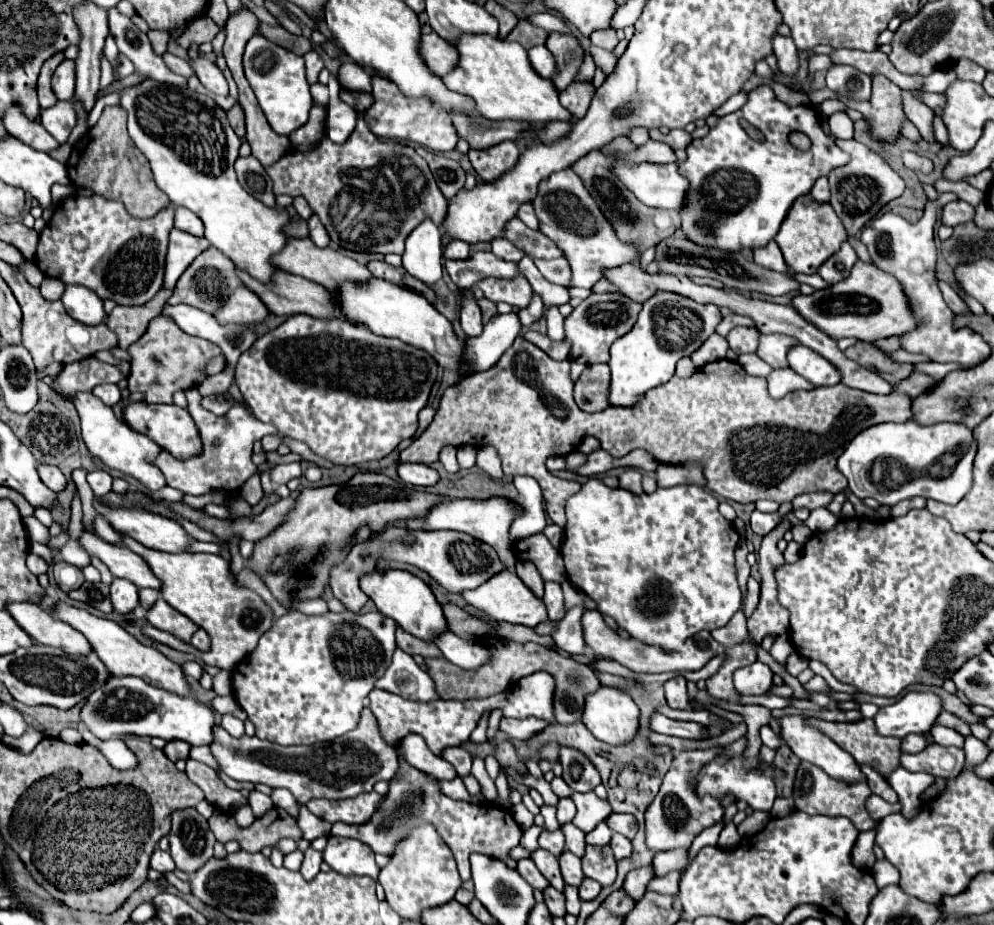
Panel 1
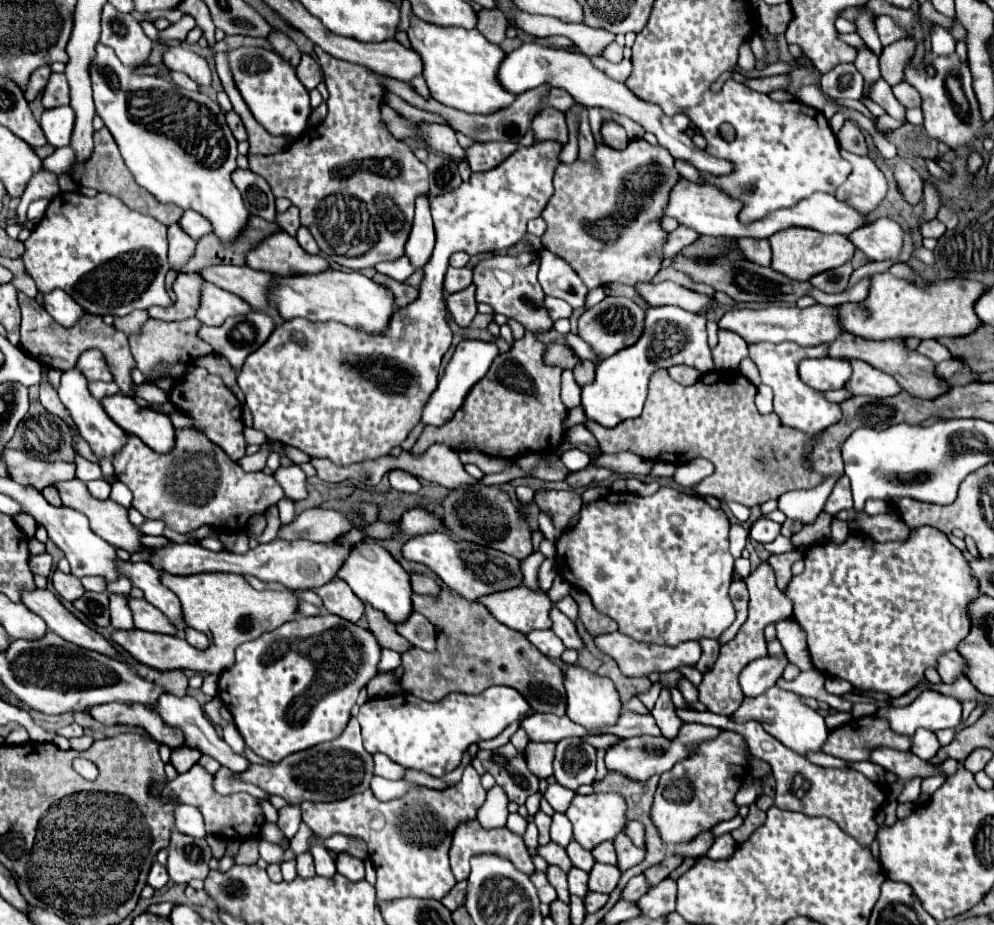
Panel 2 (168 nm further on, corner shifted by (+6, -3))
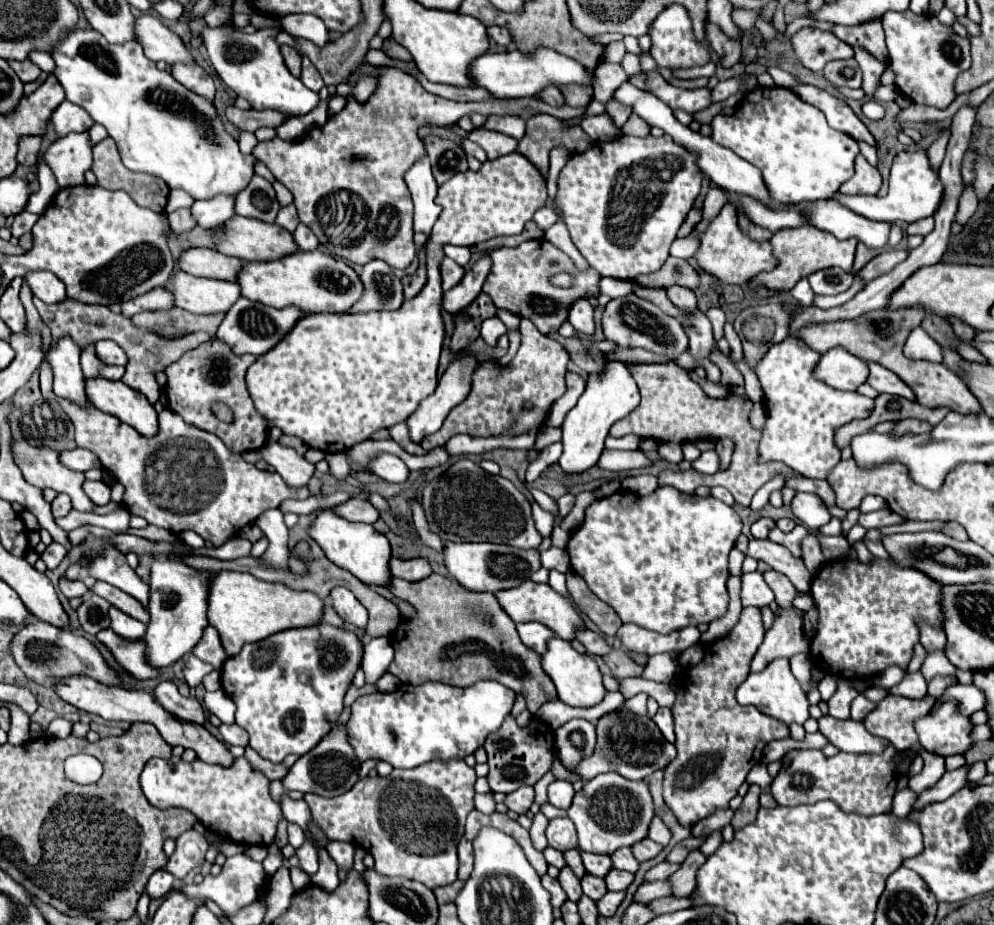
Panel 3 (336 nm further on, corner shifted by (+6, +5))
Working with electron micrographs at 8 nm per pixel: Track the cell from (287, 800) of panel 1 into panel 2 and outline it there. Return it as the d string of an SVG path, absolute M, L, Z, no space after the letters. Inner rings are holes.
M284 806L278 810L278 826L282 828L282 832L288 836L288 838L294 838L294 834L298 832L298 826L300 826L300 808L298 806Z

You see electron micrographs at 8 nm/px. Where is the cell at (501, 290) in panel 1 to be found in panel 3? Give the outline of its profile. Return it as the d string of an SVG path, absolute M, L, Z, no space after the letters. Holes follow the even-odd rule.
M528 240L516 248L498 248L490 252L492 272L484 282L484 292L492 298L496 308L504 308L520 318L528 318L542 334L558 332L558 328L568 320L568 306L576 298L600 296L600 274L596 270L578 270L574 260L558 250L548 240ZM556 260L558 264L552 264ZM568 272L574 278L572 288L556 288L550 284L550 278Z

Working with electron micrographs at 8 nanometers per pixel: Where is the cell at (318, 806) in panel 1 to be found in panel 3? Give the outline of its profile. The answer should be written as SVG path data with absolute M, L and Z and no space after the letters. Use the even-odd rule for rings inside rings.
M462 760L448 762L428 762L412 770L392 770L386 778L362 778L354 784L352 790L334 796L322 798L316 794L306 794L304 800L310 806L312 820L328 834L330 840L352 842L354 846L364 848L376 860L376 872L384 876L404 876L408 880L422 882L428 888L438 888L452 884L458 874L458 856L456 846L464 834L464 822L468 812L474 808L474 782L476 772Z

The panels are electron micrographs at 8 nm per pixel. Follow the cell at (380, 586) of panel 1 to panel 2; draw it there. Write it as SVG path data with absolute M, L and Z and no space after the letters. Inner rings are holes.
M364 540L356 544L346 558L344 566L338 570L338 576L346 580L346 584L352 588L352 592L372 608L386 614L386 618L394 624L404 624L408 616L412 614L412 586L410 576L406 570L390 556L388 550L384 550L374 540Z

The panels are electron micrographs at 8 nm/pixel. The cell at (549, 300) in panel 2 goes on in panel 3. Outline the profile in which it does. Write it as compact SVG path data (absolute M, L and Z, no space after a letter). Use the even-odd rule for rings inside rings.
M584 298L578 300L578 302L574 302L572 308L570 308L570 318L568 318L568 322L570 322L578 332L582 332L582 334L586 334L586 336L592 336L592 334L594 334L594 328L596 328L592 304L590 304L588 300L584 300Z

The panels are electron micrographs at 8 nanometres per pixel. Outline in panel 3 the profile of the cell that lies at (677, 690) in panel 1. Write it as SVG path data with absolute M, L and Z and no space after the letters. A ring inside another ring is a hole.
M660 708L652 720L658 724L658 728L664 734L664 738L668 742L674 742L674 726L672 726L672 712L670 712L670 708Z

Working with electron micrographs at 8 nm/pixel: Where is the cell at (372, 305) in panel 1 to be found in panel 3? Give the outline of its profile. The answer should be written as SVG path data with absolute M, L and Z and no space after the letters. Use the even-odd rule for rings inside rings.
M296 250L294 254L272 262L246 262L240 270L240 276L236 276L236 282L240 286L240 294L248 300L272 308L294 304L304 312L348 312L362 294L362 282L358 274L342 260L320 250Z

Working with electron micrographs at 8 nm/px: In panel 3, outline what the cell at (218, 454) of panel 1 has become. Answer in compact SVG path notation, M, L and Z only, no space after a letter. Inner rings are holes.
M46 360L40 366L40 388L42 388L42 396L46 400L56 400L64 408L64 412L72 418L72 422L76 426L76 444L80 448L94 452L100 458L102 468L112 472L114 478L126 488L122 504L128 508L128 512L142 516L144 520L148 520L148 524L166 528L174 534L180 534L184 530L194 530L204 540L210 540L214 546L222 546L226 540L238 536L246 524L254 522L262 512L266 512L270 508L278 508L280 502L284 502L286 498L304 500L310 496L308 486L292 488L282 480L282 476L277 472L258 470L256 466L244 462L244 458L240 454L234 456L234 452L230 452L216 434L212 434L212 432L208 434L206 430L186 424L184 418L180 418L172 410L162 410L158 414L158 434L152 438L146 438L146 436L138 434L132 426L120 422L112 414L100 412L94 406L78 406L66 398L58 398L52 392L52 372L50 372L50 366Z

